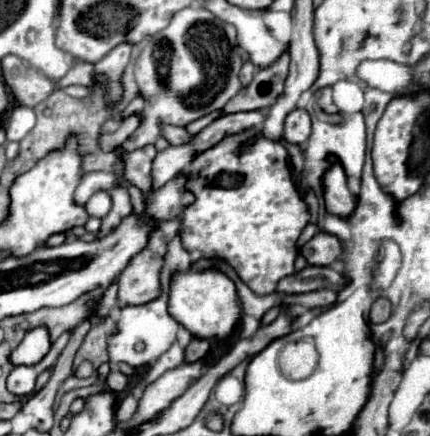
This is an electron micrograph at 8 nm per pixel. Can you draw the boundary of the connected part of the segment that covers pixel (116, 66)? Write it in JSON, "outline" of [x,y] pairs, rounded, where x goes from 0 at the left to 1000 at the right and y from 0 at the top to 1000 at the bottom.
{"outline":[[[277,99],[272,108],[263,108],[226,149],[221,163],[249,172],[249,190],[258,200],[253,209],[253,232],[277,232],[281,227],[281,200],[277,200],[277,177],[291,158],[291,149],[300,144],[305,131],[305,99]]]}

